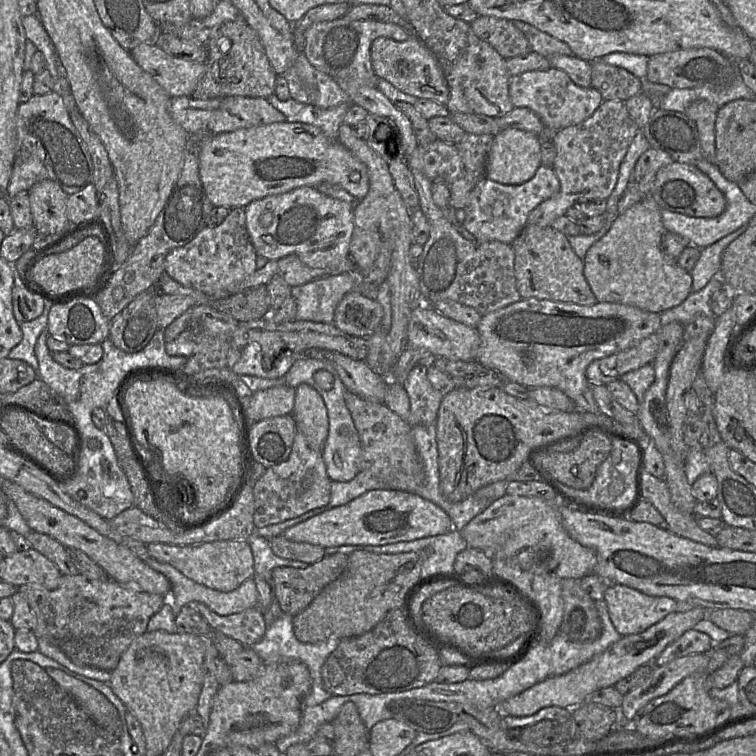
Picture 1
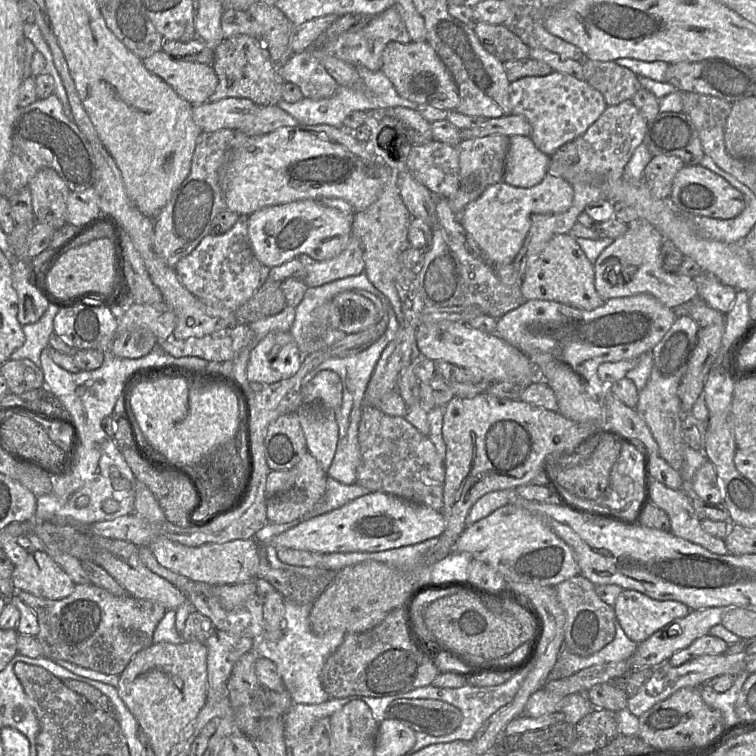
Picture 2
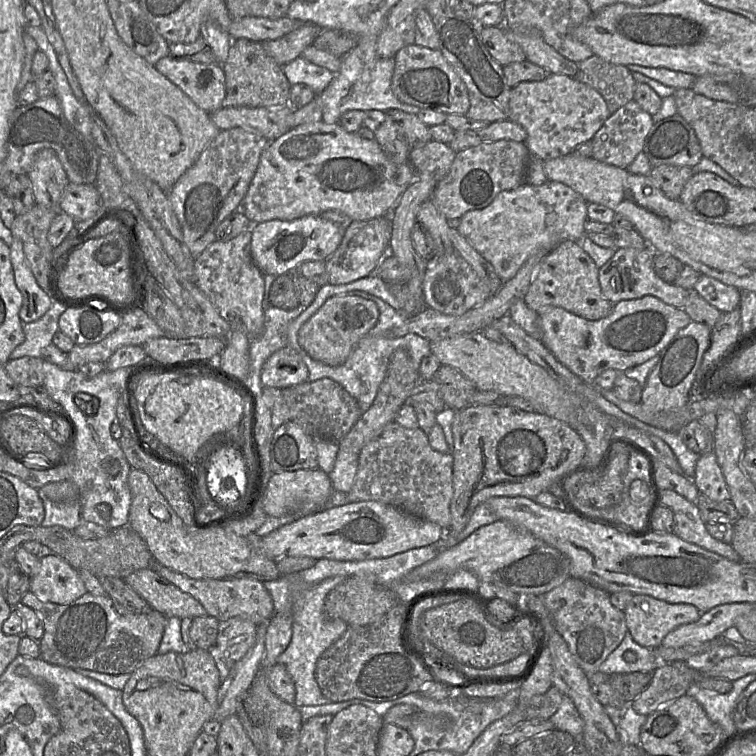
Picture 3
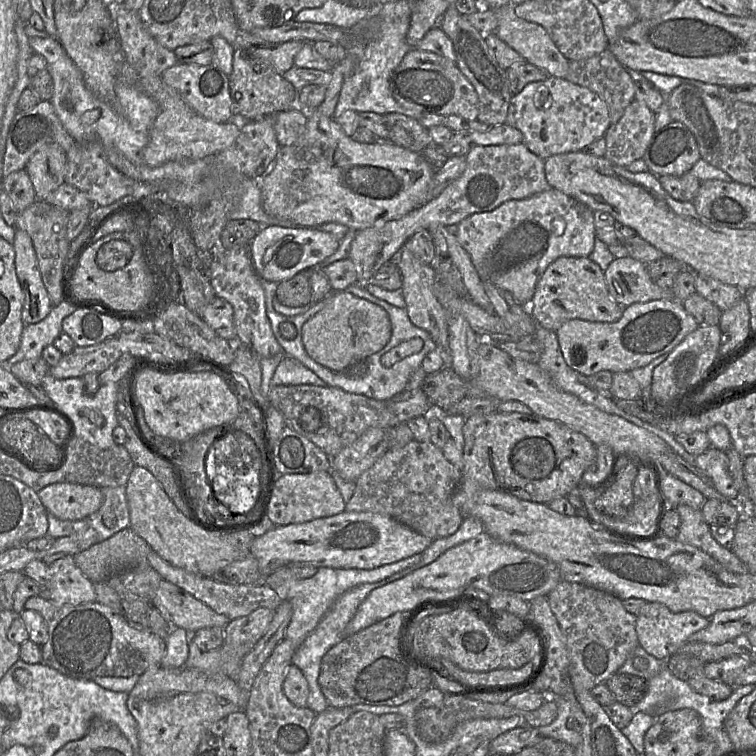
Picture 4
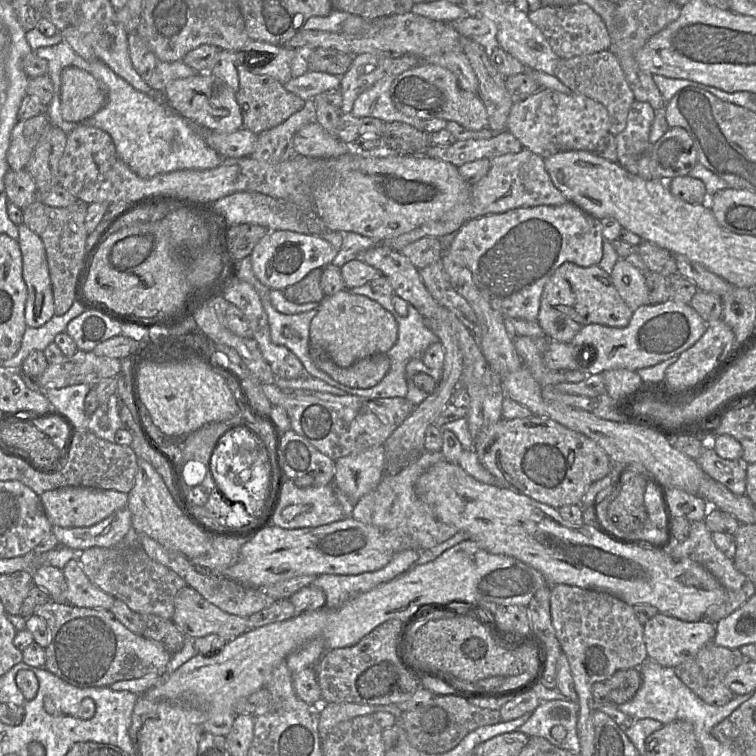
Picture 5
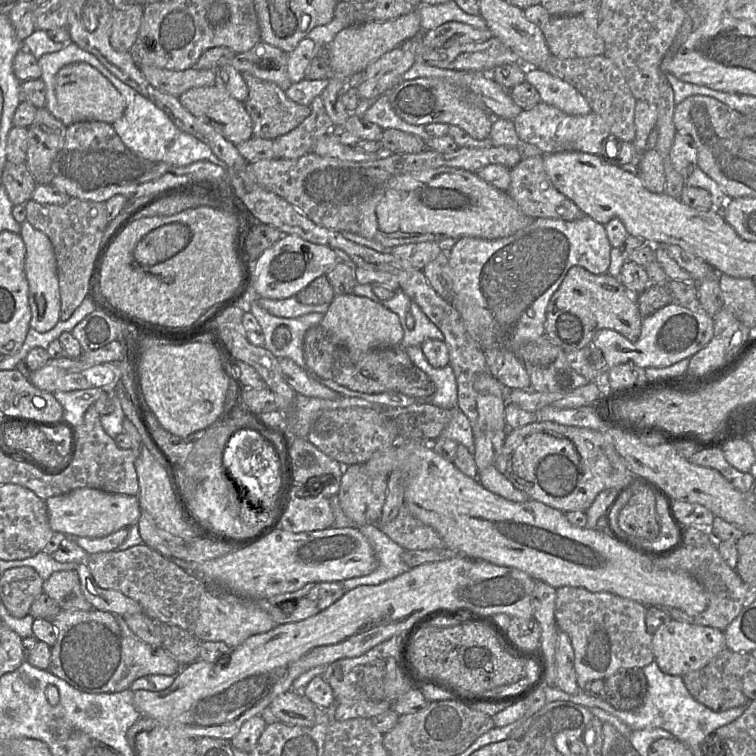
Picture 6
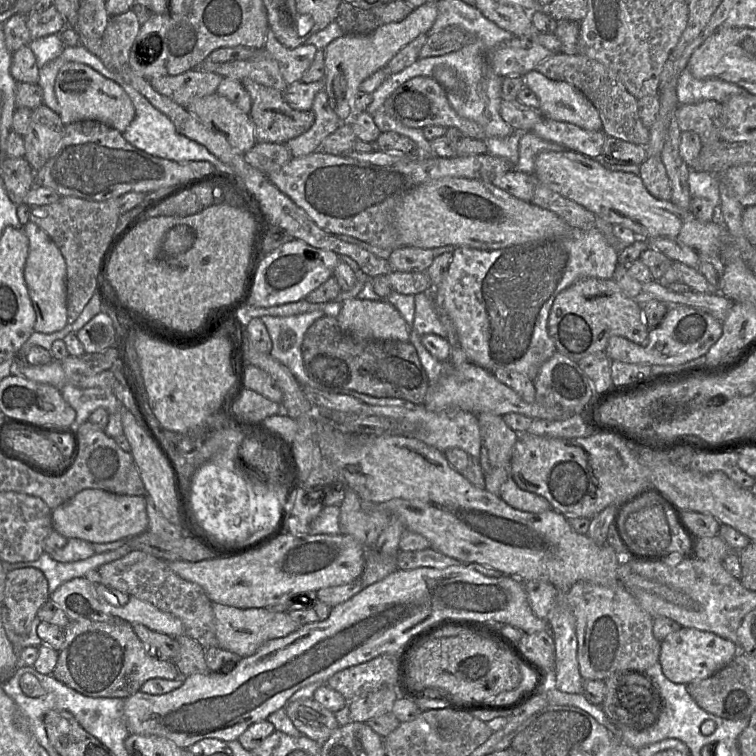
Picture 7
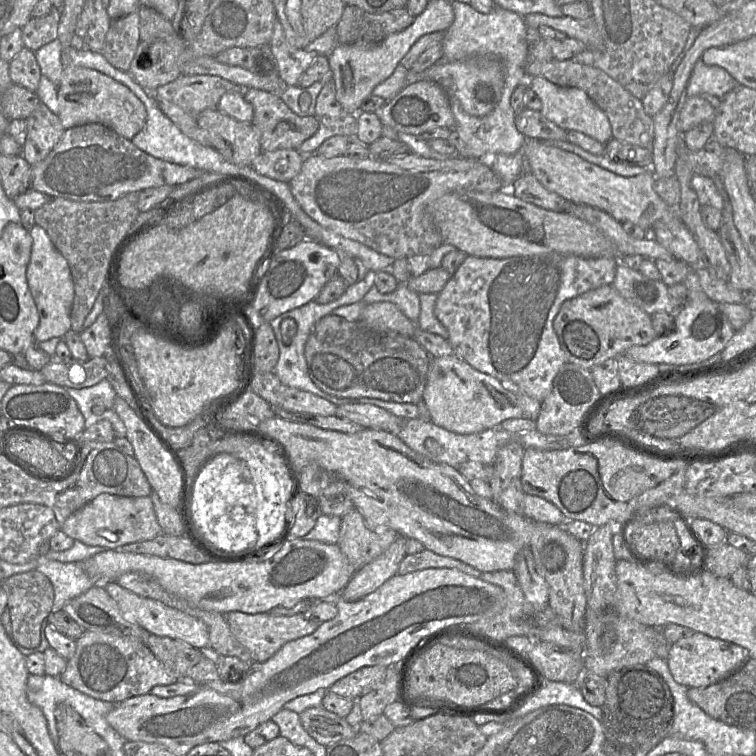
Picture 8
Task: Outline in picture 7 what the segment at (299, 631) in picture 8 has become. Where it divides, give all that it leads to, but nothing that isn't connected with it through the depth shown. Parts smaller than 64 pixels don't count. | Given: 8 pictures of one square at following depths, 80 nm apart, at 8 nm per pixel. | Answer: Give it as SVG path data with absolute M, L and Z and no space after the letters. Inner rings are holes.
M213 603L212 608L220 647L238 654L241 658L253 655L267 641L285 637L302 626L287 613L270 608L240 609L218 603Z

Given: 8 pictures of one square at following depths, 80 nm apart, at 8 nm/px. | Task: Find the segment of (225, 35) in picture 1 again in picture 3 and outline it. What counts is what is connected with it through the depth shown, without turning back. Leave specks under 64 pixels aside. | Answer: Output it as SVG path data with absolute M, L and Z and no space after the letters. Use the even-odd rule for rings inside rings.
M234 39L227 60L221 65L225 75L224 106L279 108L289 105L291 84L280 66L264 49L261 42Z

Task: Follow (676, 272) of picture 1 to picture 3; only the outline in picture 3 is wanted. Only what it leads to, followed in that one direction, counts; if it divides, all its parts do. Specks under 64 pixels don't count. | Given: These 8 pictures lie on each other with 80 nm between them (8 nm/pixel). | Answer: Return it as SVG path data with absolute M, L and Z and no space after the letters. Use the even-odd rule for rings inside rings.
M651 247L646 250L616 249L612 258L599 268L602 295L614 304L650 295L659 298L666 304L683 309L691 291L681 288L675 283L667 283L656 275L653 267L655 253Z

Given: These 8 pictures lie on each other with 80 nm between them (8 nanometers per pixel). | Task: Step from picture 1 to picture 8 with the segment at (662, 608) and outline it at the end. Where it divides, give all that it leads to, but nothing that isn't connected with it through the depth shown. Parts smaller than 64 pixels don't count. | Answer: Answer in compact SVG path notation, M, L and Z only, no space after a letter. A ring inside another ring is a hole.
M700 632L672 643L666 659L673 679L688 688L704 688L715 684L737 671L747 660L746 649L734 643L712 638Z

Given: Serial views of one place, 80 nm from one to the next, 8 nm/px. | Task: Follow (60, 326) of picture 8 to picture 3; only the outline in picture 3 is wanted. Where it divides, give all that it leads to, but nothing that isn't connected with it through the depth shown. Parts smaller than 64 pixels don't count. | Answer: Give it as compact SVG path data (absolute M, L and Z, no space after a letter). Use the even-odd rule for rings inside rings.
M14 239L12 242L10 258L15 283L23 298L19 317L22 323L35 322L49 310L54 300L48 296L35 280L28 266L20 240Z

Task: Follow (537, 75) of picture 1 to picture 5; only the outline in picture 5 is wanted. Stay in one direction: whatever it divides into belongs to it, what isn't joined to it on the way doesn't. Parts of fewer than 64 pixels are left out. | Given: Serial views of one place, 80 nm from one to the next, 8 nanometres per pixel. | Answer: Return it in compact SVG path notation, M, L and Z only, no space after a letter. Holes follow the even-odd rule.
M538 88L527 99L513 103L506 129L519 140L523 148L546 158L559 152L589 151L609 133L610 118L599 102L576 93L562 93Z

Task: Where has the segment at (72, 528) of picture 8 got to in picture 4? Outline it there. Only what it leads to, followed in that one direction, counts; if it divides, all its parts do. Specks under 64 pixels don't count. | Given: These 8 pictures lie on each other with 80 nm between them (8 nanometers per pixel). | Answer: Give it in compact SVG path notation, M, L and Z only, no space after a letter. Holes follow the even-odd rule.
M54 483L36 492L45 509L60 520L82 520L103 503L99 487L75 483Z

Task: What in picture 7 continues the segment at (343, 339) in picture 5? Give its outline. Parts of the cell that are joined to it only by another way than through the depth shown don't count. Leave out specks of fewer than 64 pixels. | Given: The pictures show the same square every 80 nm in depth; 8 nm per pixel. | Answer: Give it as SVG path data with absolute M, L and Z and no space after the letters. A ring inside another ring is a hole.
M359 298L346 299L336 316L340 327L359 339L409 341L411 329L395 306Z

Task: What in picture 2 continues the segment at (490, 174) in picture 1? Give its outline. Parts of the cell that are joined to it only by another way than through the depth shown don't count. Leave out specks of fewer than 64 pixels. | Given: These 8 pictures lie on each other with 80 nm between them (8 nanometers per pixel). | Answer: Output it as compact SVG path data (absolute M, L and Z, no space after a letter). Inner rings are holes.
M530 136L509 137L503 182L515 187L530 188L545 177L550 157L540 151Z

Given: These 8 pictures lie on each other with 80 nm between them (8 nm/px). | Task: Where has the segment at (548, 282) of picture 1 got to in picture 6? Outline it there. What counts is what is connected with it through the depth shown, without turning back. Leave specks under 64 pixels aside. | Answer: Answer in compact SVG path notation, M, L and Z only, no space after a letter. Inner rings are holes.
M573 266L548 303L545 334L564 352L572 352L590 345L595 334L602 329L614 330L630 341L636 341L641 333L642 319L637 297L623 286L618 277L607 273L596 275Z

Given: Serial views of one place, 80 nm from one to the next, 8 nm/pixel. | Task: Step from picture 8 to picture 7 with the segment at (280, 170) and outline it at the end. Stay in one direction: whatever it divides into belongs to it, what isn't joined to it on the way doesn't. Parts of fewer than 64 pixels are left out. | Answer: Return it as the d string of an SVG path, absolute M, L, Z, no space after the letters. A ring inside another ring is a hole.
M256 142L243 155L250 165L266 174L280 168L294 158L285 144L261 142Z

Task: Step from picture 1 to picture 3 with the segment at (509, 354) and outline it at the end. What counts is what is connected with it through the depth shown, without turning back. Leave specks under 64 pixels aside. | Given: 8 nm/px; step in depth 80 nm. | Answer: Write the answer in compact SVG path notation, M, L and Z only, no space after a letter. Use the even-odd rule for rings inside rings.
M650 295L619 301L607 317L599 320L587 320L559 307L540 311L538 318L541 342L587 384L593 384L606 369L624 372L658 355L678 331L692 321L683 309Z

